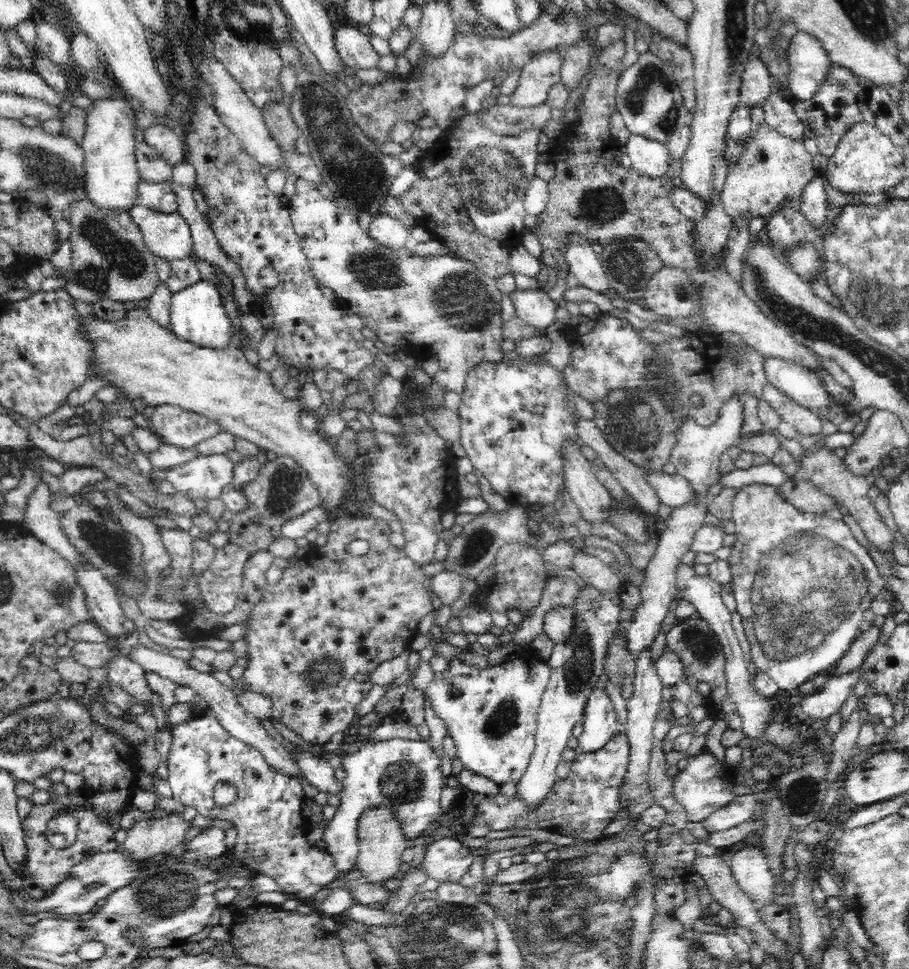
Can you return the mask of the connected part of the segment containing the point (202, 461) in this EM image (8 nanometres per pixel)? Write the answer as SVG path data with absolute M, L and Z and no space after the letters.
M225 454L198 456L187 464L170 468L166 480L185 498L212 500L221 498L228 484L233 482L235 464Z

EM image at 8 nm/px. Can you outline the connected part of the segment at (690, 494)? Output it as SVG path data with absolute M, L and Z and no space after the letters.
M652 472L645 474L645 480L655 489L662 504L676 508L696 498L695 489L680 474Z

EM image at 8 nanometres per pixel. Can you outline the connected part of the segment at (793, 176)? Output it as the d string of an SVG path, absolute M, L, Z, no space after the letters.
M766 124L758 127L744 148L740 160L730 166L726 186L720 194L723 207L732 218L748 221L756 216L769 218L772 212L784 205L784 200L799 199L804 186L814 176L821 174L814 169L813 156L806 151L802 141L781 136Z

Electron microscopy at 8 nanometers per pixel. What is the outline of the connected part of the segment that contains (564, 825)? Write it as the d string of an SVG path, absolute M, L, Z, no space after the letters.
M617 732L600 750L596 752L585 752L575 755L571 762L569 775L564 780L556 780L552 788L549 789L548 796L538 805L531 808L523 799L518 797L518 793L512 797L505 797L500 793L496 796L486 797L477 806L476 816L467 831L464 832L469 837L485 837L488 832L502 831L508 829L546 829L560 830L560 835L583 839L588 841L599 840L604 829L616 819L620 812L626 810L620 806L620 788L624 784L624 776L628 770L630 758L630 743L626 733Z

